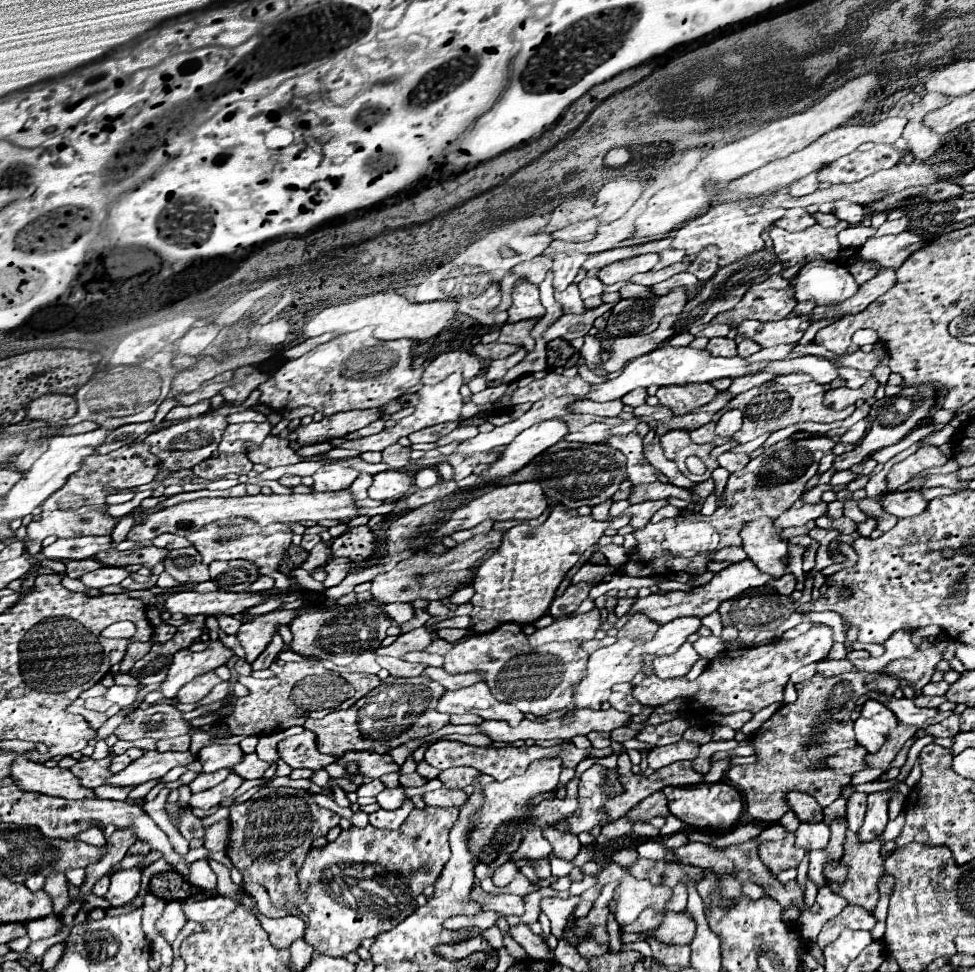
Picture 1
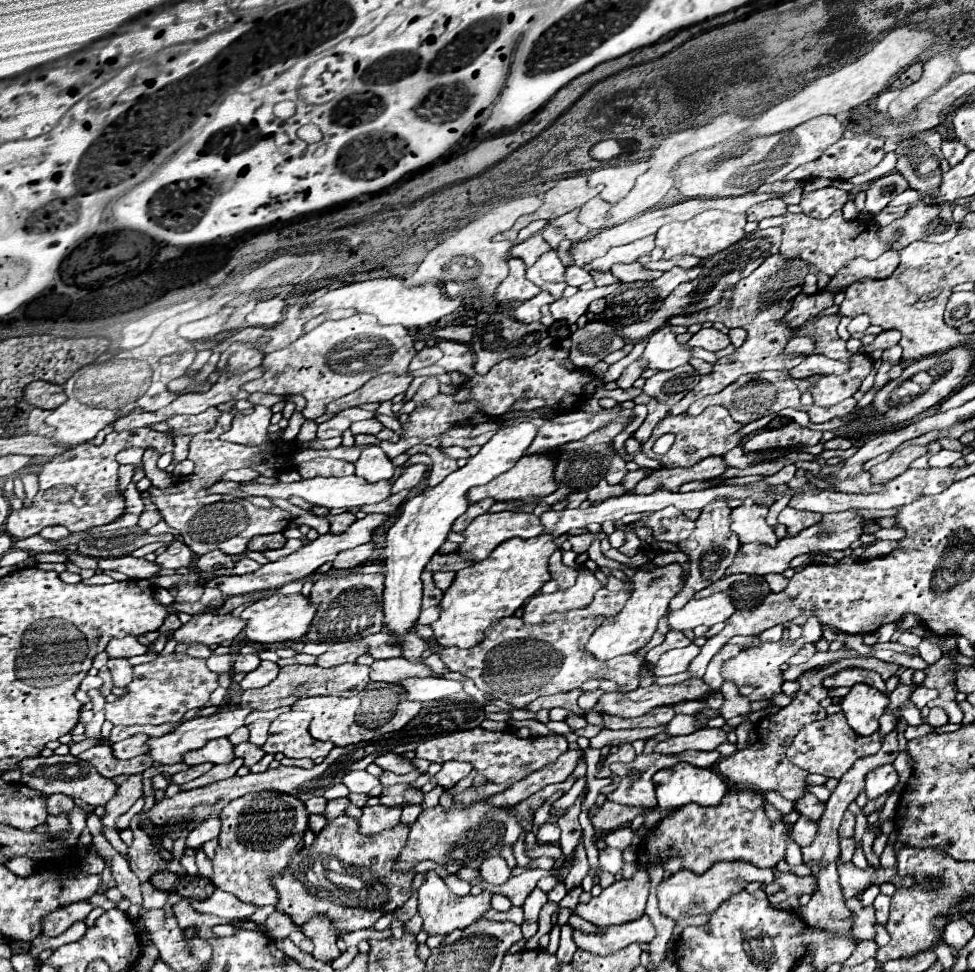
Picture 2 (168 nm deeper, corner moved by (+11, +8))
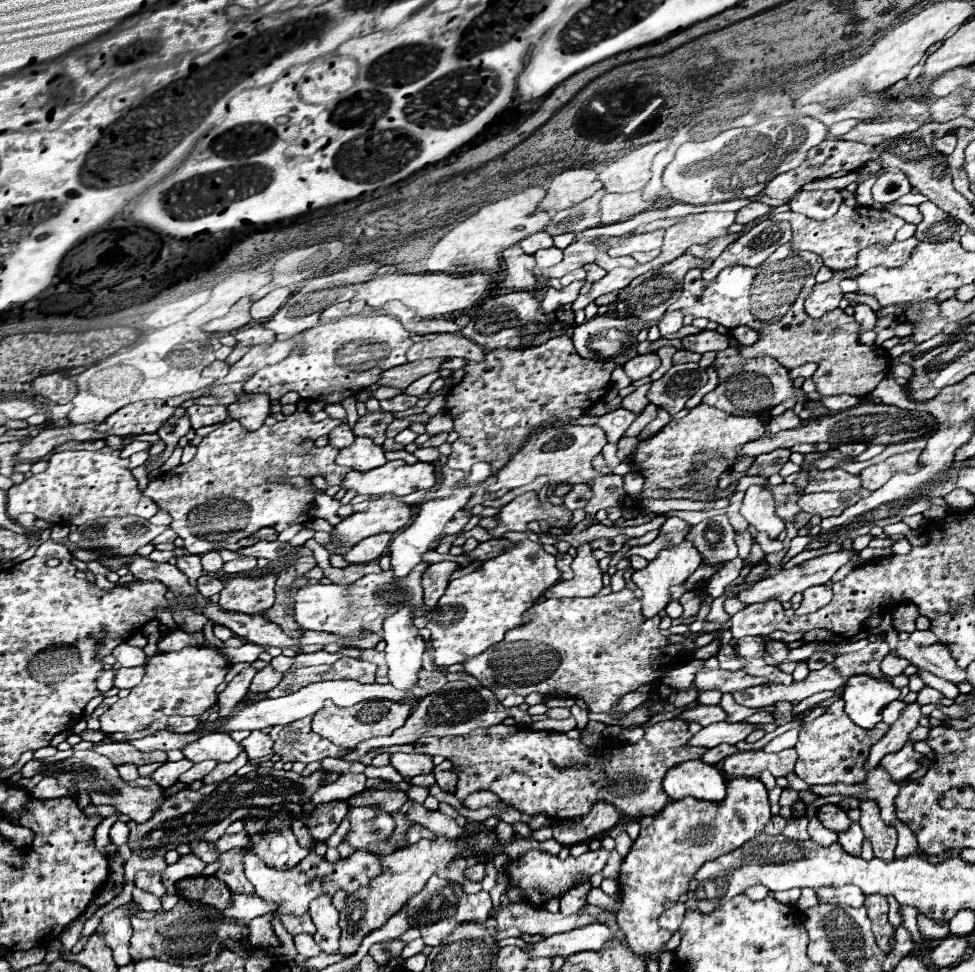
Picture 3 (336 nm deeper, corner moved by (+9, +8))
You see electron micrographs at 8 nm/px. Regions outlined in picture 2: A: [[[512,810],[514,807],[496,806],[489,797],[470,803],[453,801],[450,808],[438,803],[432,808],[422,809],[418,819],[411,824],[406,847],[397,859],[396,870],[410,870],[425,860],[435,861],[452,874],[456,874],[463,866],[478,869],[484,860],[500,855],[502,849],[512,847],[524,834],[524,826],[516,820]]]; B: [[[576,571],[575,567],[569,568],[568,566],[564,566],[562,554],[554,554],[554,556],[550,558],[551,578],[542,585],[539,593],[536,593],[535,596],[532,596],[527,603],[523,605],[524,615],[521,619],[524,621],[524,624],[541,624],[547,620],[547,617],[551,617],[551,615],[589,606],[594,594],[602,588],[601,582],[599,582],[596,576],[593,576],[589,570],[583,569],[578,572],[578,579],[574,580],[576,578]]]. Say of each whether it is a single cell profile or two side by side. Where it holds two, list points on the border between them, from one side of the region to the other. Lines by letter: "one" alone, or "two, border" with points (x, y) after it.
A: one
B: two, border (575, 580), (565, 589), (545, 593), (540, 592)

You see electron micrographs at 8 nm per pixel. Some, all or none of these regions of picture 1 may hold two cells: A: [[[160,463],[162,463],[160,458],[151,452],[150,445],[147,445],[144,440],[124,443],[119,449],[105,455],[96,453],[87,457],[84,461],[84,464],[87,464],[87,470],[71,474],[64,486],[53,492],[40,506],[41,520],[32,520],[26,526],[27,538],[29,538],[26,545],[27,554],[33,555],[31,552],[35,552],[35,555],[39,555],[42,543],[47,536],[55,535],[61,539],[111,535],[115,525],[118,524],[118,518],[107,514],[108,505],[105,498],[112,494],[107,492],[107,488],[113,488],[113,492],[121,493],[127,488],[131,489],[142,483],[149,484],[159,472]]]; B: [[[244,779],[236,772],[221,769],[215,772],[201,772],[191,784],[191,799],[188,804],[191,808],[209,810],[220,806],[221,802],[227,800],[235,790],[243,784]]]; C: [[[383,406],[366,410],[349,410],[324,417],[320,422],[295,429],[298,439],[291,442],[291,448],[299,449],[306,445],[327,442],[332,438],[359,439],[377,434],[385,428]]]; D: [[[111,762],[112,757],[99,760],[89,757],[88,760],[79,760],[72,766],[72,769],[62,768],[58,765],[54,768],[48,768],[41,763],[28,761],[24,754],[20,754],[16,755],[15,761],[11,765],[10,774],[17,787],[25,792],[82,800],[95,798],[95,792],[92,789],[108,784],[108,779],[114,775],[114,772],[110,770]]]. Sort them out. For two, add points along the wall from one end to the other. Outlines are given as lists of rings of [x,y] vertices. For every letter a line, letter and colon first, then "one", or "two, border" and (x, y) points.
A: one
B: two, border (230, 771), (216, 785), (192, 793)
C: two, border (380, 418), (378, 417), (344, 436)
D: two, border (72, 769), (72, 773), (80, 782), (91, 789)

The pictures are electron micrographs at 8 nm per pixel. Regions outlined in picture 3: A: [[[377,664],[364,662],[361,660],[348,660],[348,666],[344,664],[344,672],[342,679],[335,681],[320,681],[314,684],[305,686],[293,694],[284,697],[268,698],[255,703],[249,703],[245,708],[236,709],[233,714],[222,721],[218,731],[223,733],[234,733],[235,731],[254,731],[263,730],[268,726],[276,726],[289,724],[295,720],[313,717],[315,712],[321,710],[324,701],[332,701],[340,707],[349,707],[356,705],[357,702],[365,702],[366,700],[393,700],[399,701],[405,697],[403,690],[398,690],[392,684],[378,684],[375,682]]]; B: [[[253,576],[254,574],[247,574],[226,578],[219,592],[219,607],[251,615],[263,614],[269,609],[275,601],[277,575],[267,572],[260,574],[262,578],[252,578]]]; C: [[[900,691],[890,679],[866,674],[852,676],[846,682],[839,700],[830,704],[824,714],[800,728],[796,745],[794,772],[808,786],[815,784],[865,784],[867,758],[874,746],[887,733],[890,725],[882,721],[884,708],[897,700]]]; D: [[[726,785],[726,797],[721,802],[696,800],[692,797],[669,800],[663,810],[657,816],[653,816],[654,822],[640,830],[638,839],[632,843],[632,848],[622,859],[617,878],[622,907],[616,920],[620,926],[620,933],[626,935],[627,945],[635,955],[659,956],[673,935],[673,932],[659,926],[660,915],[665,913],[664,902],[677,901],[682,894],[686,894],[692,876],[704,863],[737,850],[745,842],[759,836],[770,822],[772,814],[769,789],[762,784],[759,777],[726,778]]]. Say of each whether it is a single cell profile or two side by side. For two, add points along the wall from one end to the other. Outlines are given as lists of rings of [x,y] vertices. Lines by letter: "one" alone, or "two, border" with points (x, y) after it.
A: two, border (342, 679), (349, 678), (361, 682), (374, 682)
B: one
C: two, border (841, 696), (844, 711), (855, 724), (862, 728), (870, 728), (881, 721)
D: one

